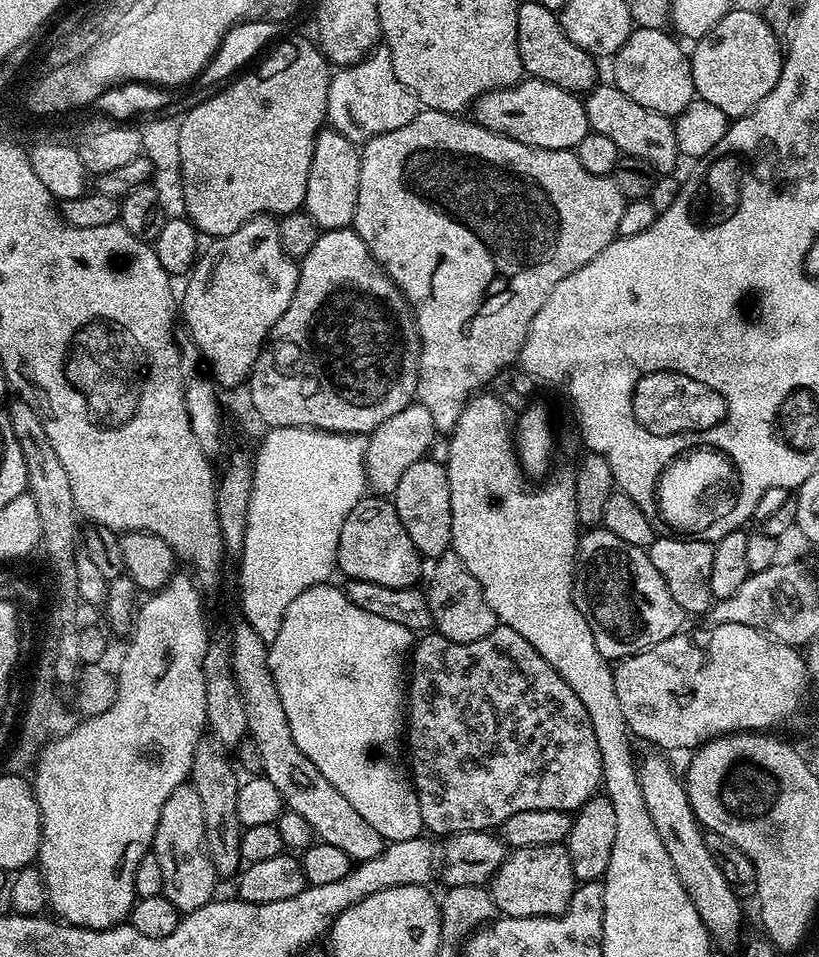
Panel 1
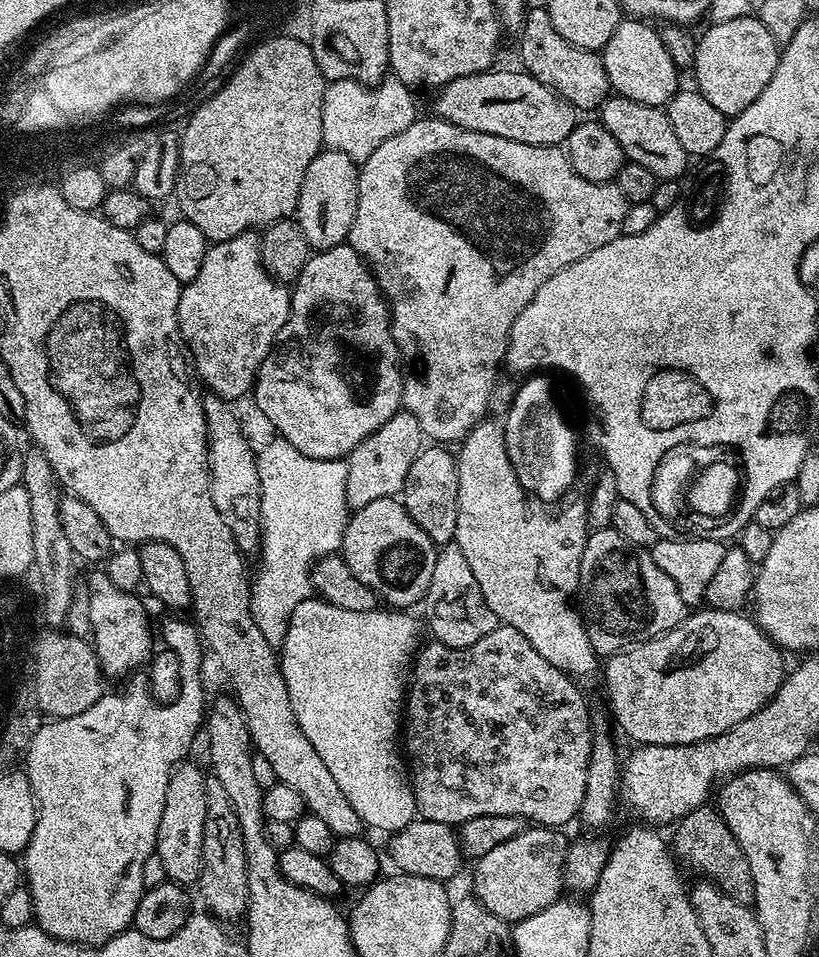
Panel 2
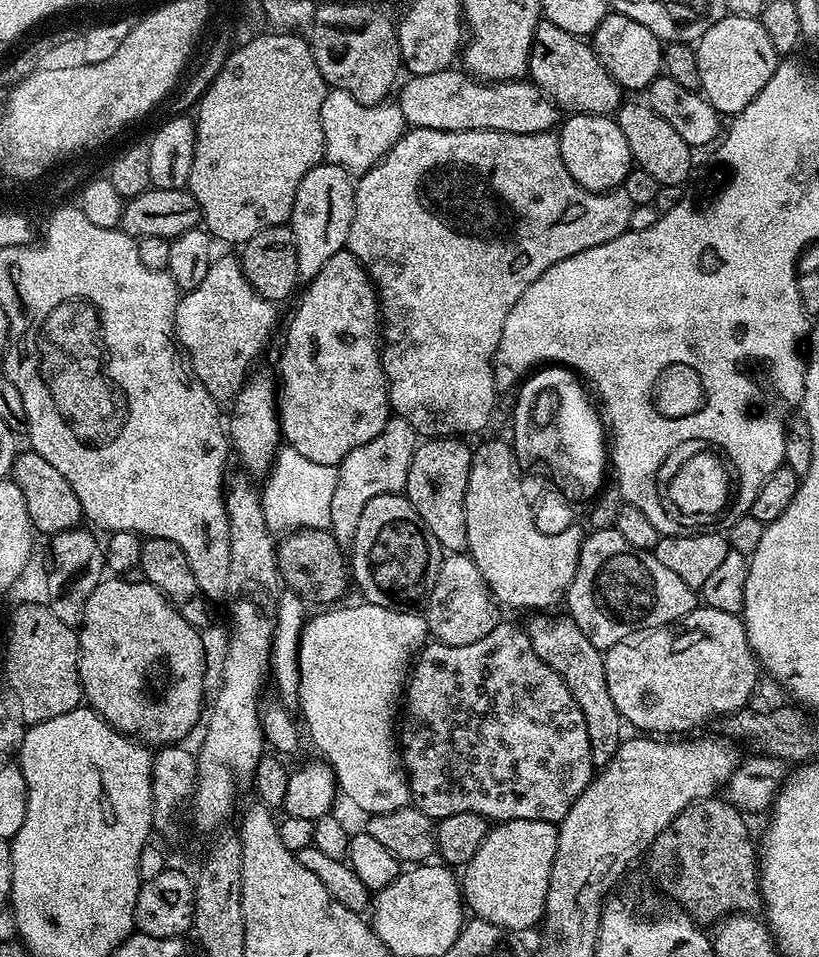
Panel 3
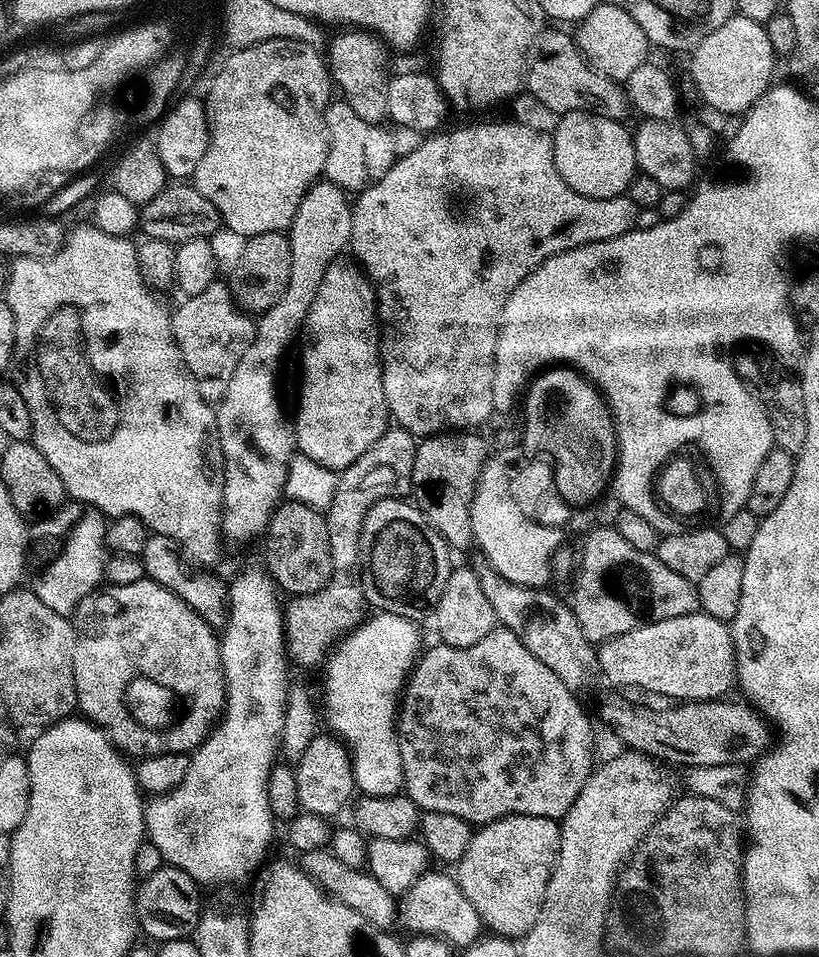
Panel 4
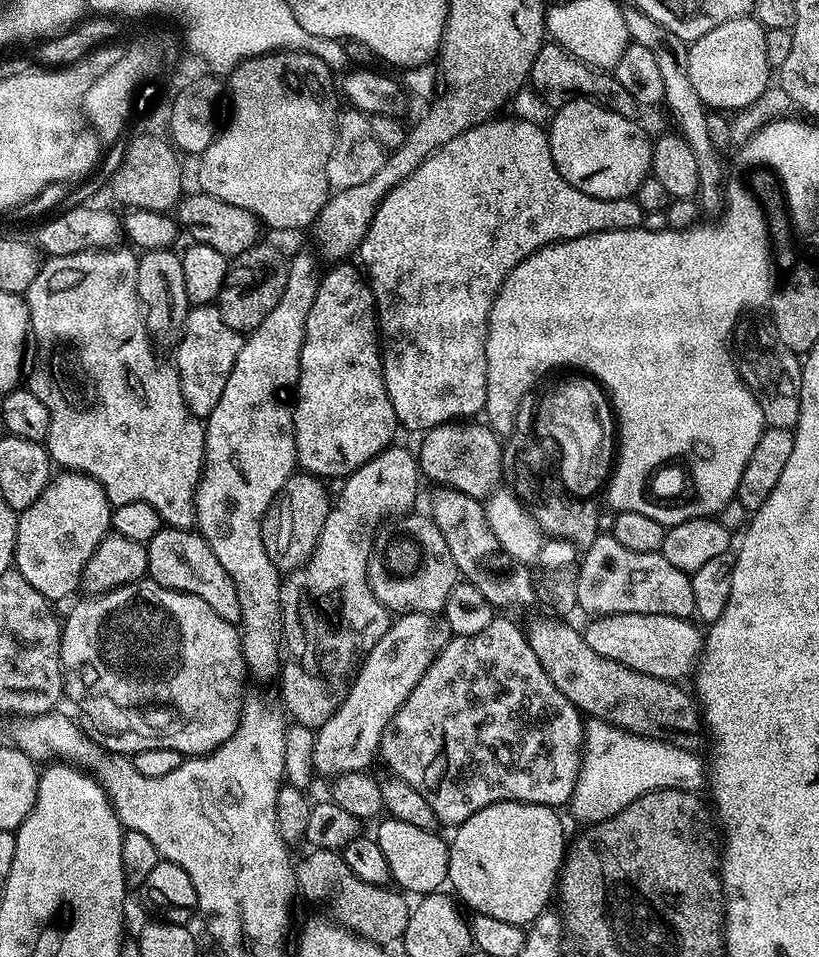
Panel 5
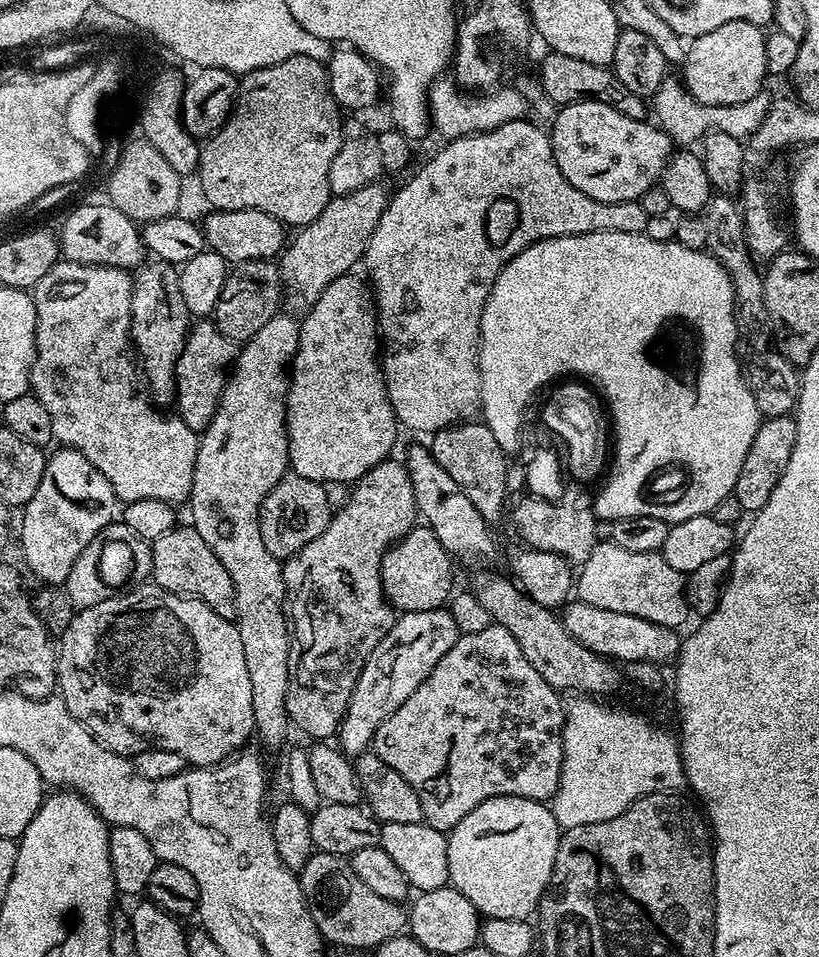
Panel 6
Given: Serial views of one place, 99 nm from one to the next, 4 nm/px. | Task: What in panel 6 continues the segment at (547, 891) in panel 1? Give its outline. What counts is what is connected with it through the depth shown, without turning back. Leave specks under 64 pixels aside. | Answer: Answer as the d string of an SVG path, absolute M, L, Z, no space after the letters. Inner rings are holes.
M495 796L474 806L447 833L451 887L466 894L481 917L528 920L548 889L561 831L551 807L538 800Z

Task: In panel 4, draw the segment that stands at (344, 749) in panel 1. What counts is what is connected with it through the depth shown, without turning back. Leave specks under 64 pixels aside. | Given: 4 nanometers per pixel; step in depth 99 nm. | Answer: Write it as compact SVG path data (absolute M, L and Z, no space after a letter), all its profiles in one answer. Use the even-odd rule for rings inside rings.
M377 611L372 615L359 628L349 633L327 657L326 667L323 669L323 711L326 713L327 727L329 724L333 728L329 729L343 741L351 755L352 777L356 779L356 788L366 796L394 796L404 786L402 754L398 750L398 701L421 655L422 647L420 648L420 632L416 629L419 628L417 621L389 612Z

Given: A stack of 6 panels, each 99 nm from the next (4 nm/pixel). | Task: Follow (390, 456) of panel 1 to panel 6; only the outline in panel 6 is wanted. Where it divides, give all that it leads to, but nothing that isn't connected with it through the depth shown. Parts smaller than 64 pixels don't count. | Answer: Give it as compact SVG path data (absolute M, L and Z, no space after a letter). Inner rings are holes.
M399 459L383 460L361 480L355 481L352 490L352 497L345 502L341 512L339 509L333 515L326 530L282 564L286 608L290 613L290 639L293 643L288 659L292 677L286 710L289 721L295 727L297 724L306 735L313 736L311 739L316 742L327 741L339 733L340 723L344 721L354 686L358 682L358 674L374 646L378 646L390 630L394 609L384 597L380 577L382 558L393 542L400 540L418 524L414 486L410 482L408 469Z

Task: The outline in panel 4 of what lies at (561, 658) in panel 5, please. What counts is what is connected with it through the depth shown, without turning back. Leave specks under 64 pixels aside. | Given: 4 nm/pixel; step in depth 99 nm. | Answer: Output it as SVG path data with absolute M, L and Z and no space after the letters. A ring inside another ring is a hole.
M728 698L718 700L689 700L677 703L676 708L643 708L628 700L608 700L600 708L600 720L624 743L625 749L640 752L653 761L665 760L668 764L684 764L688 768L698 766L741 766L751 765L766 752L770 746L769 723L747 702L731 704Z

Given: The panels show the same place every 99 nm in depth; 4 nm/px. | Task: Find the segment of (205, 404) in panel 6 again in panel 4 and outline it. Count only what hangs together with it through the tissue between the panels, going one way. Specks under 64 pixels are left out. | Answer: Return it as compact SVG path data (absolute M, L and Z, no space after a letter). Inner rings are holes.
M224 282L206 286L202 294L194 294L181 301L176 312L174 308L171 313L176 345L194 382L198 382L198 394L202 394L206 401L218 402L230 387L230 378L234 378L234 370L238 362L242 362L242 354L246 354L254 338L256 325L251 315L236 307L229 285Z

